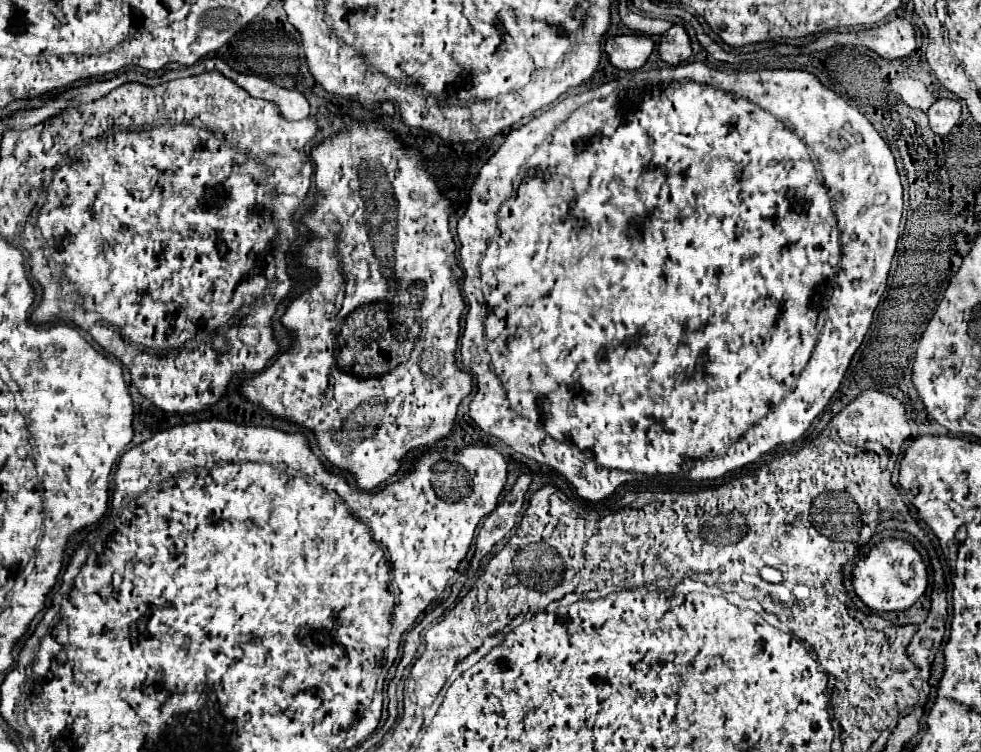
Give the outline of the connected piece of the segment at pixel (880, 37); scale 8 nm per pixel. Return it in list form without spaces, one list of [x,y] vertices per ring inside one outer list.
[[[894,19],[876,27],[876,53],[884,59],[902,59],[916,49],[916,31],[906,19]]]

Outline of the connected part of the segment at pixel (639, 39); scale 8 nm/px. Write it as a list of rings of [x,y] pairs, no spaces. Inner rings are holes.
[[[614,35],[606,39],[604,51],[616,69],[636,71],[640,69],[654,49],[654,41],[648,35]]]

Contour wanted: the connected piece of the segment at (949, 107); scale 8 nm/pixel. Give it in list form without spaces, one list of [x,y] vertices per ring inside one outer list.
[[[938,99],[930,109],[928,109],[928,119],[930,119],[930,129],[938,135],[948,135],[950,129],[958,123],[962,115],[962,103],[954,99]]]

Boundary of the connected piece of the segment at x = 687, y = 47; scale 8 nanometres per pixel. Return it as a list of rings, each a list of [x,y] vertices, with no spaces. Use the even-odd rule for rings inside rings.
[[[674,25],[670,27],[660,41],[660,59],[666,61],[668,65],[680,65],[692,55],[692,43],[690,37],[684,29],[684,25]]]

